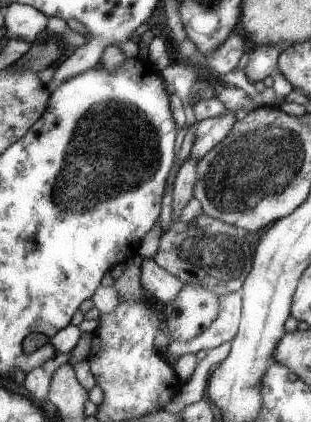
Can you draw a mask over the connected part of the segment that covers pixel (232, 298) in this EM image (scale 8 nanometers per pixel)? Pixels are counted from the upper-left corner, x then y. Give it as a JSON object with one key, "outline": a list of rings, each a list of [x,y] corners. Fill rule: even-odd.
{"outline":[[[239,289],[220,298],[218,317],[210,329],[186,342],[170,342],[167,353],[181,358],[188,353],[196,353],[202,349],[213,349],[222,343],[231,342],[240,327],[242,296],[243,291]]]}

